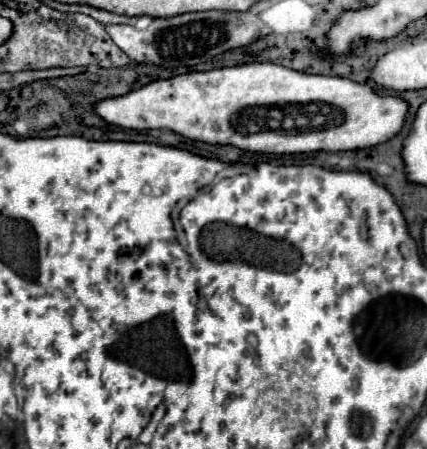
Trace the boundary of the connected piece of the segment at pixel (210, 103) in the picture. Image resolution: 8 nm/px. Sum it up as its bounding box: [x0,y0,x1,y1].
[95,63,407,153]

